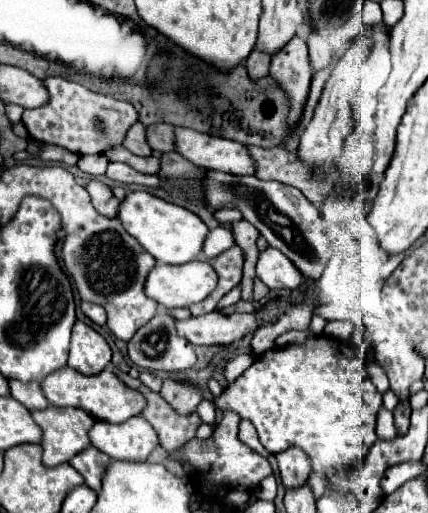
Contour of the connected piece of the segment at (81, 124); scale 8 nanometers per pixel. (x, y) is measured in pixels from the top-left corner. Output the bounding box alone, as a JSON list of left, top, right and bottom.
[23,76,137,154]

